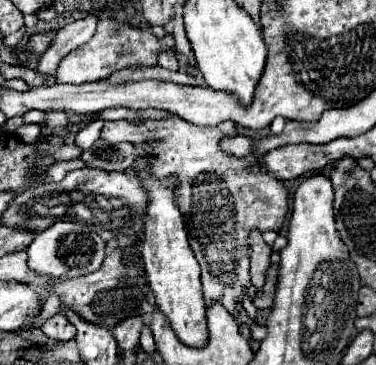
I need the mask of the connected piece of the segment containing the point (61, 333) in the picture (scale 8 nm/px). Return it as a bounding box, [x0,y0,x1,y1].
[41,313,75,341]

